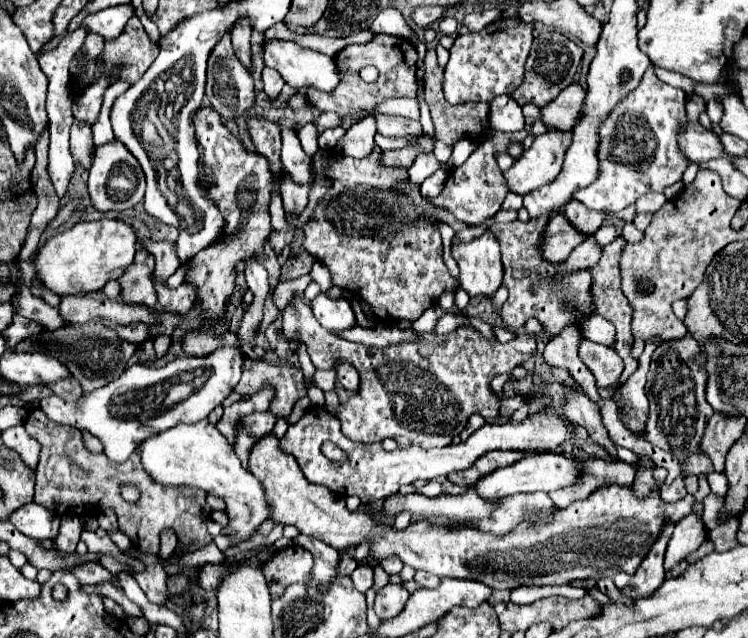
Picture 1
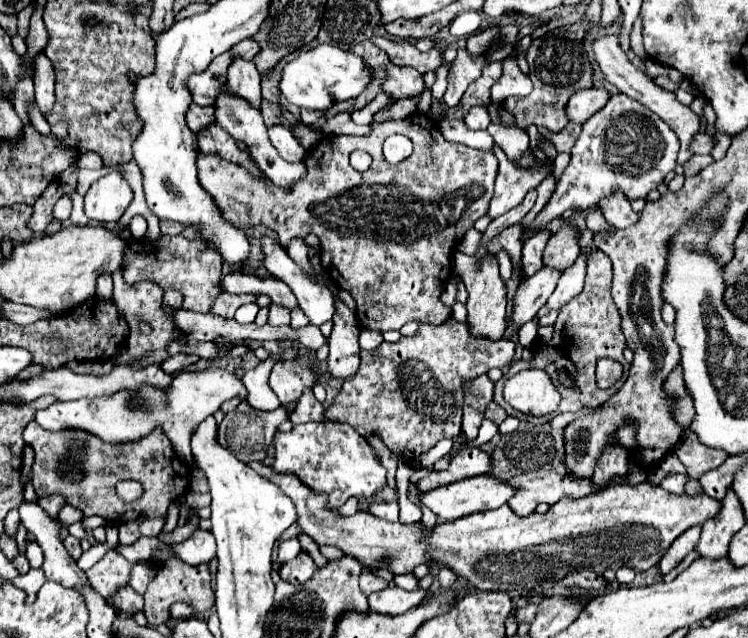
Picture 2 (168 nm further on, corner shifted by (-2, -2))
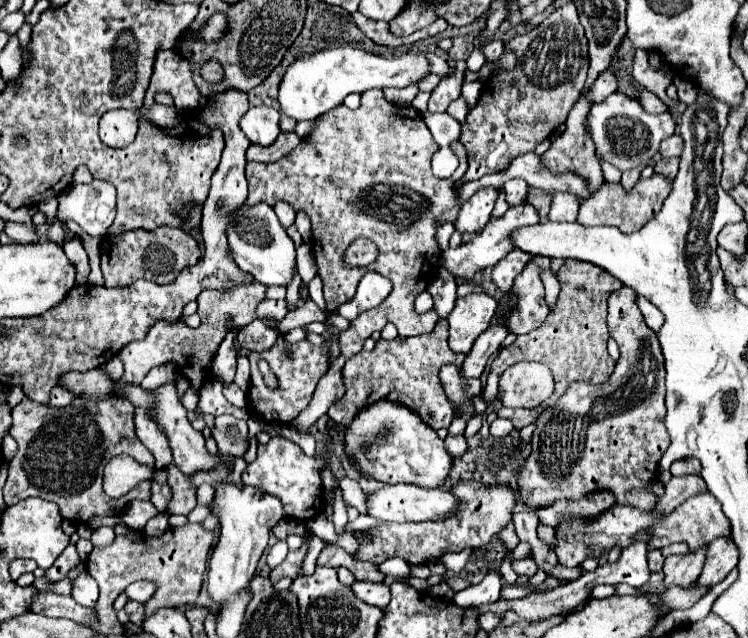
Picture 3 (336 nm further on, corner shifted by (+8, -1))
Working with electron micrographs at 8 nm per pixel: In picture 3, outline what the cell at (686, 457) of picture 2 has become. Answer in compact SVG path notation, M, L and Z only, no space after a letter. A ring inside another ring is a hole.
M693 458L677 460L671 464L673 476L687 476L687 474L699 474L699 472L701 472L701 464L697 464L697 460L693 460Z

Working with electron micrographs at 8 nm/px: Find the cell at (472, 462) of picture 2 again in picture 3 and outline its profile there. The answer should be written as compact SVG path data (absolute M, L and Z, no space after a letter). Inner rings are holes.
M387 400L375 402L355 416L351 426L347 426L345 452L355 458L353 464L357 470L387 484L421 484L435 488L443 486L453 468L453 456L437 432L409 408Z

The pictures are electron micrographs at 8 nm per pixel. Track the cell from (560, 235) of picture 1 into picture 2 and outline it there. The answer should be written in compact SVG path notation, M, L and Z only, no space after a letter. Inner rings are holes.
M543 231L543 233L533 233L525 245L523 245L523 257L521 257L521 277L527 279L531 275L535 275L543 263L541 263L541 255L543 255L543 249L549 241L549 233Z

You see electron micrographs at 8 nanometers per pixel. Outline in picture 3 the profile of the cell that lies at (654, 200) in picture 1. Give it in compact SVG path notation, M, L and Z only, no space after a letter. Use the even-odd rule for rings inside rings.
M600 159L599 162L603 170L604 178L612 183L619 183L622 176L621 171L603 159Z

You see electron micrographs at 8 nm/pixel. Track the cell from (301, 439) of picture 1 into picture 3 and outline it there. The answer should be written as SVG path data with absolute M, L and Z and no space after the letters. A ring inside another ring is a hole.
M273 436L267 444L257 446L257 458L243 472L243 484L257 486L283 502L285 516L293 520L309 520L321 512L321 494L323 494L323 478L321 472L329 468L325 454L307 456L299 444L285 436Z

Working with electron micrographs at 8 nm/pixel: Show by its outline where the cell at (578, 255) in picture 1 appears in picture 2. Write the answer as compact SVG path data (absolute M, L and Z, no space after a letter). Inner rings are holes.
M541 269L533 277L519 283L513 297L513 311L509 317L513 329L519 329L537 315L537 311L545 305L549 295L555 291L559 277L561 273L551 273L551 269Z

